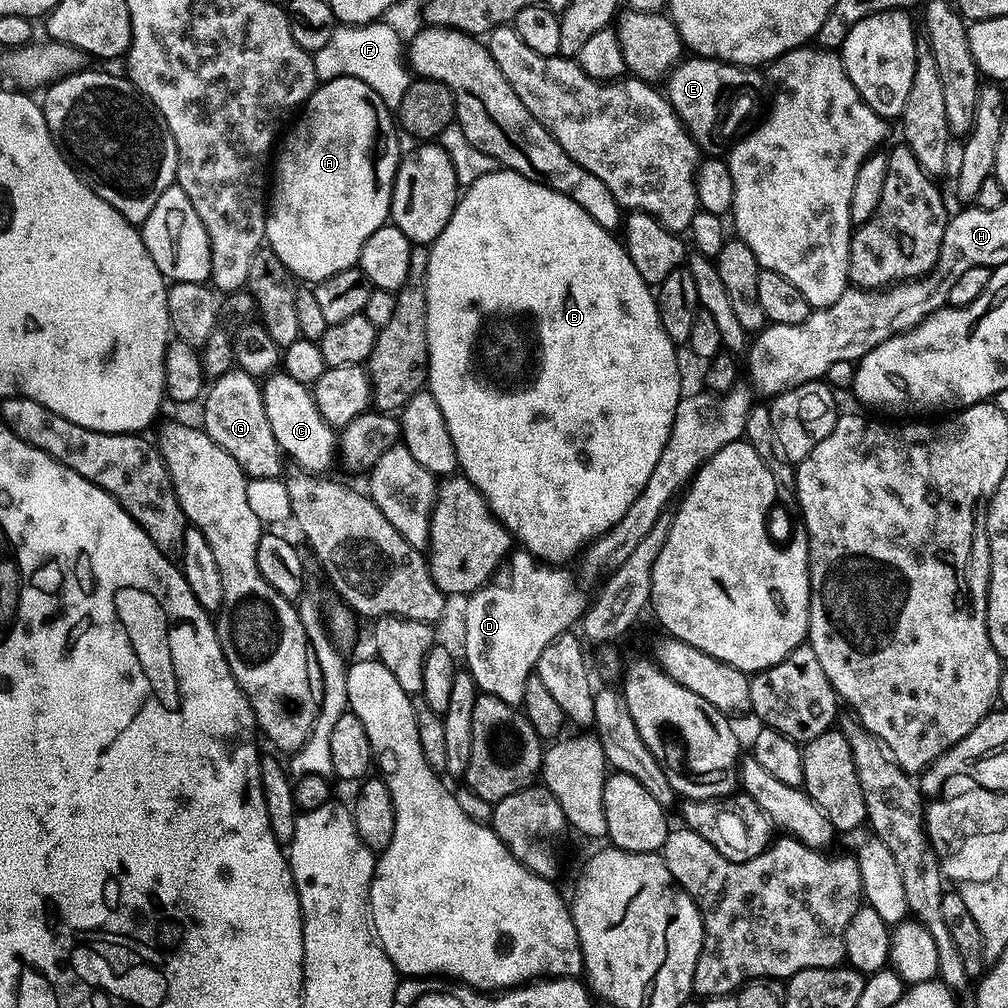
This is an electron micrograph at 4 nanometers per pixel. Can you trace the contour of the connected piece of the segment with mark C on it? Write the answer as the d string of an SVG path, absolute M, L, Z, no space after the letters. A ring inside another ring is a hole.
M282 370L267 377L262 384L266 418L270 418L270 430L278 438L278 446L289 461L294 460L299 469L313 474L324 474L338 460L338 432L322 416L316 405L313 389L302 382L294 382Z

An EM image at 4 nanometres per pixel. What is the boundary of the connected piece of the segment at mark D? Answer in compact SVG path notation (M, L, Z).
M516 550L509 555L506 566L497 568L495 576L477 592L467 597L464 608L464 660L466 671L472 675L477 689L485 696L502 698L502 702L524 703L526 682L535 673L542 650L566 631L575 629L588 611L590 596L579 588L577 577L560 566L545 564L527 550Z

